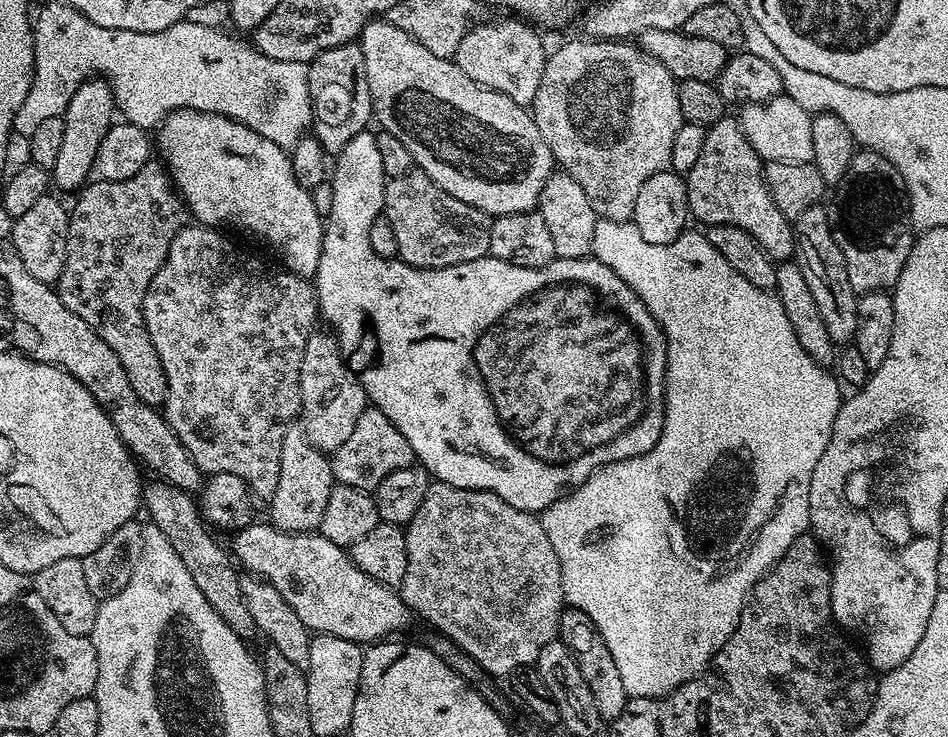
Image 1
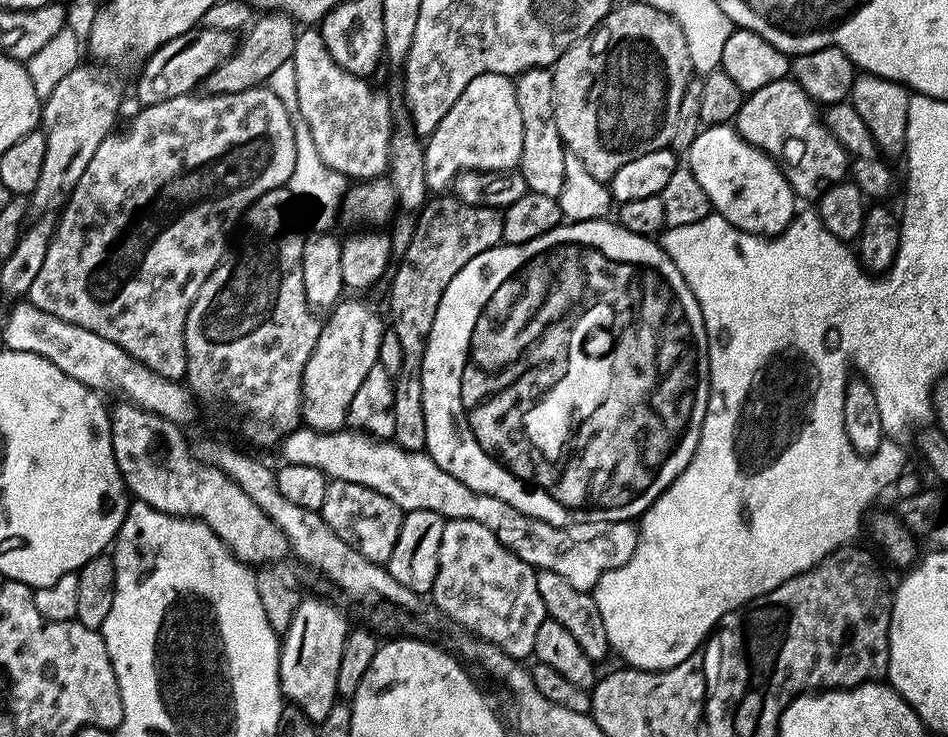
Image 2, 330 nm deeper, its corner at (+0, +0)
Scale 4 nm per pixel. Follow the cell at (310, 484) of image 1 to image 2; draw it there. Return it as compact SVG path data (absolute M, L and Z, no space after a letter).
M341 299L335 308L331 309L329 316L321 323L320 333L318 334L318 342L314 346L314 350L310 354L310 362L306 362L306 370L302 374L302 398L300 399L300 418L303 427L313 428L315 432L339 432L348 423L348 411L350 410L350 401L354 398L354 393L358 391L358 386L362 386L362 382L366 379L366 374L370 374L370 370L374 370L374 366L380 363L380 347L382 346L382 338L386 331L386 320L379 316L370 305L364 300L348 300Z

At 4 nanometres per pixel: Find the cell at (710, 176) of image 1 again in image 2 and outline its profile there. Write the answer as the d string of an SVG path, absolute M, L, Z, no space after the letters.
M793 78L770 82L770 86L762 86L762 90L747 93L744 97L744 105L740 107L736 115L734 127L737 132L742 134L742 138L746 138L746 142L750 142L756 148L761 148L779 163L797 197L804 199L805 196L812 202L819 201L822 193L830 190L830 186L845 183L846 177L849 175L850 157L848 152L842 146L842 142L838 142L838 138L834 138L834 134L830 134L830 130L824 125L817 105Z

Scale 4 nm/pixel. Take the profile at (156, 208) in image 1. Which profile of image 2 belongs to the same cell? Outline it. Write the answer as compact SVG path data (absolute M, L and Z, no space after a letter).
M261 86L242 90L241 93L218 94L217 96L207 94L196 95L197 94L189 94L187 96L179 96L178 98L170 98L166 102L158 102L149 108L141 107L139 109L140 113L129 122L128 129L126 129L125 132L120 132L121 130L113 131L112 135L106 137L102 142L102 146L98 146L98 150L94 150L94 158L90 158L90 166L86 166L82 178L78 178L78 182L72 187L71 194L66 197L66 203L63 205L56 222L56 229L52 235L52 241L46 250L46 258L42 261L42 266L38 269L37 276L34 277L34 283L30 286L30 290L26 294L27 303L38 306L38 310L46 310L46 314L54 314L54 318L62 318L62 322L74 322L74 326L82 326L82 330L94 330L94 334L102 334L102 338L110 338L110 342L114 342L114 346L122 346L122 350L126 350L126 354L138 358L138 362L142 362L148 366L150 370L154 370L154 374L162 374L162 378L179 381L183 381L186 377L186 338L184 337L186 314L190 314L190 306L194 302L194 298L198 298L198 290L202 290L202 282L206 282L206 278L210 278L212 271L220 265L220 261L225 259L226 252L224 252L224 247L228 244L228 231L230 231L235 224L237 227L237 225L243 221L245 212L247 212L255 200L262 198L262 194L266 194L275 188L283 188L287 185L290 174L294 174L294 158L296 157L296 124L294 123L293 113L285 106L282 100L272 92L271 87Z

